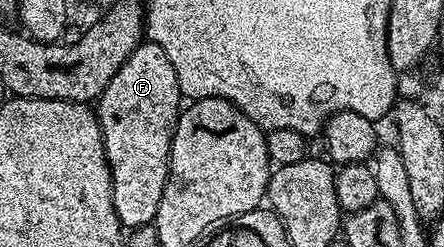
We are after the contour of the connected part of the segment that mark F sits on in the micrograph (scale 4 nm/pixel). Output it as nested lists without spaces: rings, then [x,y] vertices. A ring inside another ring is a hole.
[[[151,41],[141,42],[126,58],[118,73],[110,77],[110,85],[106,85],[94,110],[104,131],[104,148],[112,174],[114,213],[118,213],[120,226],[124,229],[149,226],[155,220],[162,193],[166,189],[168,161],[172,157],[172,134],[176,132],[182,110],[178,77],[174,77],[174,65],[170,65],[162,45],[154,45]]]

